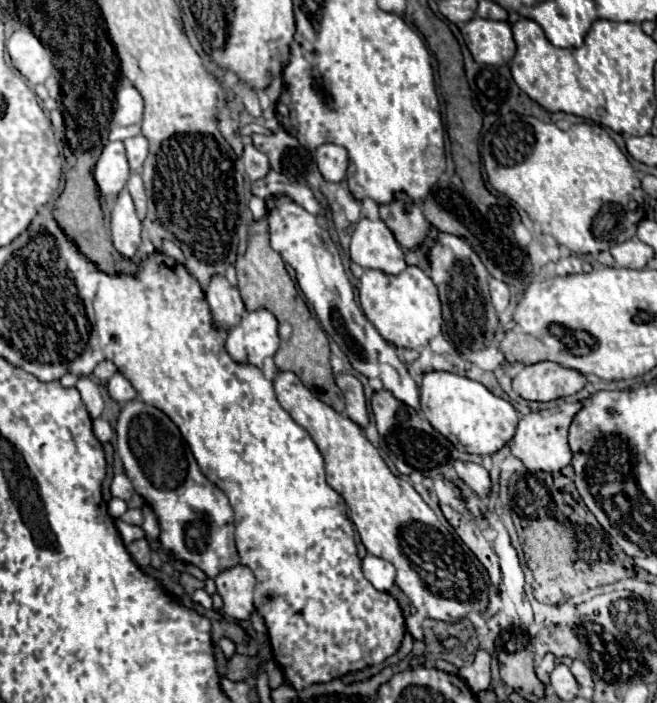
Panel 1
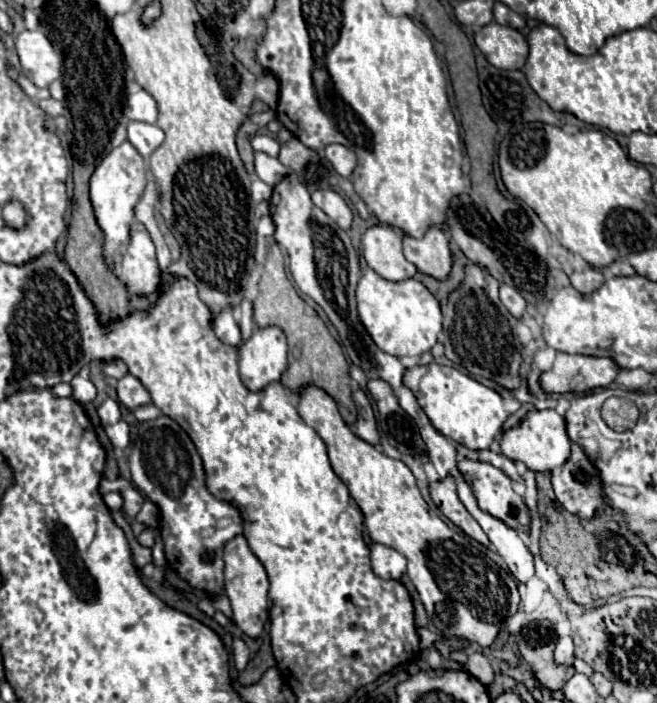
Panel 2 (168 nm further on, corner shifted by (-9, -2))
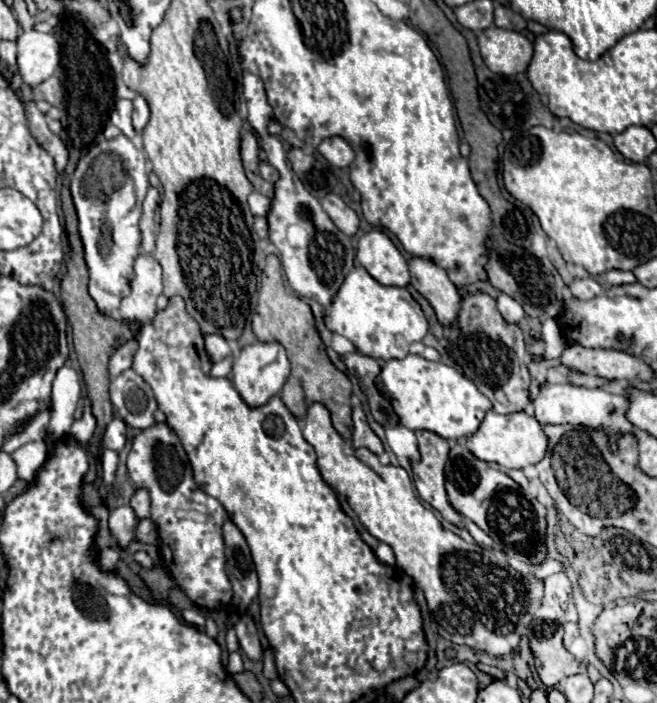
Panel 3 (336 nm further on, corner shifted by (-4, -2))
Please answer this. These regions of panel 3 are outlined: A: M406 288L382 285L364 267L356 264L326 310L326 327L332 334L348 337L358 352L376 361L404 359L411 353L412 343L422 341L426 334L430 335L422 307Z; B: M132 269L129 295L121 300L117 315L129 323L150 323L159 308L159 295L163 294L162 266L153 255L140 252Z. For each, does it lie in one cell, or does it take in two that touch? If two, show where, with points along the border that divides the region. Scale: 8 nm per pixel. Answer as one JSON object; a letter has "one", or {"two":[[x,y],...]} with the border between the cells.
{"A":"one","B":"one"}

